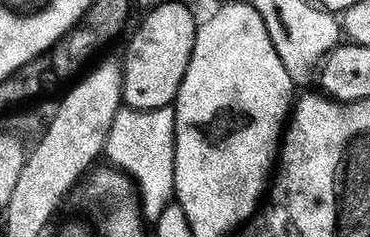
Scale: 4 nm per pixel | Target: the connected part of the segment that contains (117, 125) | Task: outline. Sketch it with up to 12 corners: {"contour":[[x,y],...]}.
{"contour":[[122,106],[104,158],[135,184],[142,216],[174,198],[172,106]]}

